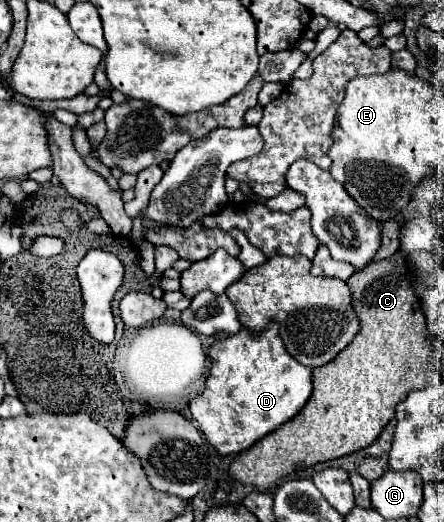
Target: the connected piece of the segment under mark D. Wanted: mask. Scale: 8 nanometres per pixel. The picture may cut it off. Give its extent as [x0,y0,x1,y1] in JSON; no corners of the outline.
[189,324,311,456]

